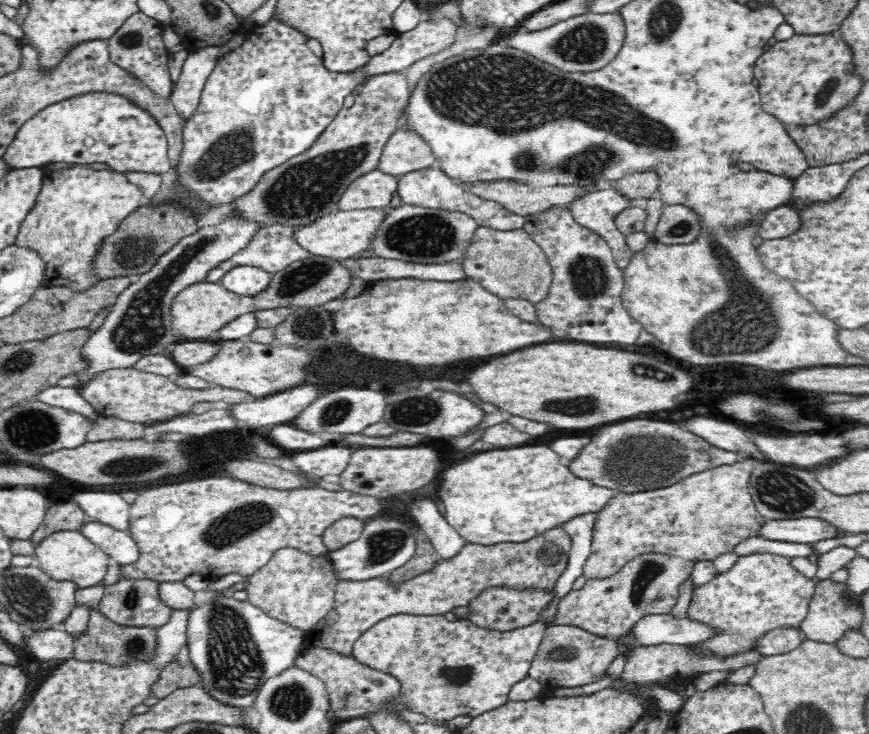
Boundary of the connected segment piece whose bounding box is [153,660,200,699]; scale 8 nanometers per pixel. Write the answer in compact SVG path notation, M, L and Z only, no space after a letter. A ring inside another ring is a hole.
M178 661L170 663L162 672L156 685L153 686L153 696L164 698L177 688L199 685L200 675L190 662L181 666Z

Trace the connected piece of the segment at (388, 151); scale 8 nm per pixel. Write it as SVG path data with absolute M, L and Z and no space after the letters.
M402 123L386 142L377 168L386 174L401 176L431 167L435 160L422 135Z

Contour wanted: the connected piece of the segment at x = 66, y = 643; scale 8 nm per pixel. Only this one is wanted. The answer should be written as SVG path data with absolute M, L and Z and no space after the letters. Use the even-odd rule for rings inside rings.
M62 628L31 632L27 638L27 650L38 660L65 661L74 656L77 639Z

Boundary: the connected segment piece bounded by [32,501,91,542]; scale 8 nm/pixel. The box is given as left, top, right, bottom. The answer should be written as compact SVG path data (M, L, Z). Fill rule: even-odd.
M74 501L54 504L47 510L44 522L34 532L32 540L42 542L50 534L61 532L62 530L81 531L84 528L84 524L88 524L90 521L90 517L82 510L82 506L74 503Z

